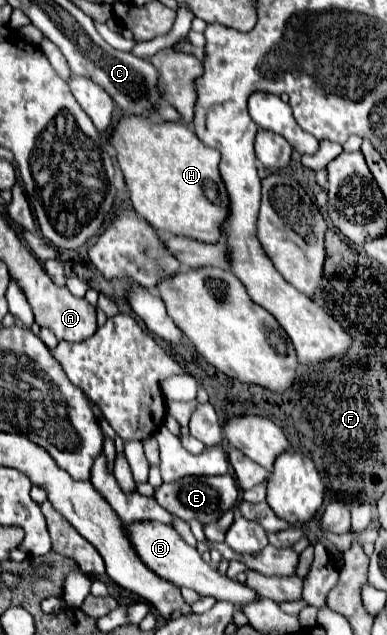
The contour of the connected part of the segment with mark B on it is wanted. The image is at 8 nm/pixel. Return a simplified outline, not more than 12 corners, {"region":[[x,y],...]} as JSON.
{"region":[[124,524],[140,560],[162,580],[200,596],[258,598],[210,568],[168,524]]}

